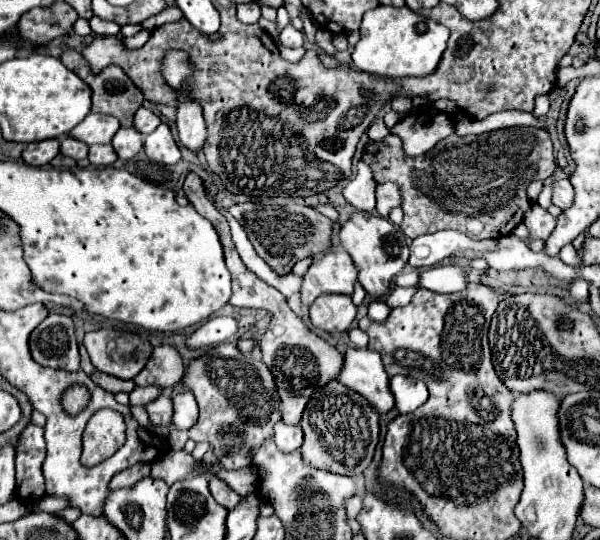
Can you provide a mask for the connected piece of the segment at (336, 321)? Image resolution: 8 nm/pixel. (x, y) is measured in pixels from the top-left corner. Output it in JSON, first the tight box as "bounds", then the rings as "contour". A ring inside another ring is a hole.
{"bounds":[309,294,357,332],"contour":[[[321,294],[309,308],[313,326],[325,332],[347,332],[355,314],[357,308],[351,302],[351,296],[343,294]]]}

